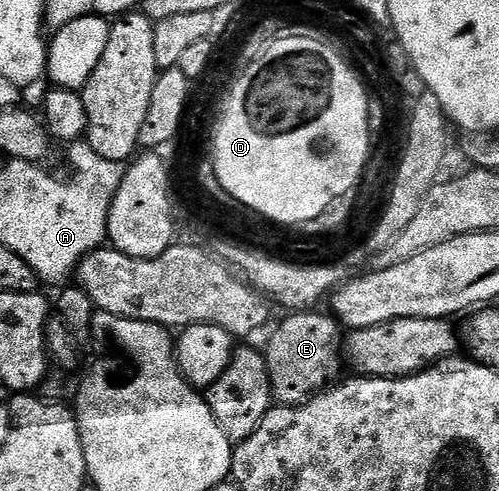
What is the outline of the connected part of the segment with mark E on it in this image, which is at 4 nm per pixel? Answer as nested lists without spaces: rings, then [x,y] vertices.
[[[291,312],[287,319],[271,334],[271,339],[265,345],[267,367],[271,377],[271,393],[276,403],[285,406],[297,406],[301,402],[326,390],[340,377],[339,369],[345,366],[345,330],[338,318],[330,313],[315,314],[319,312]]]

